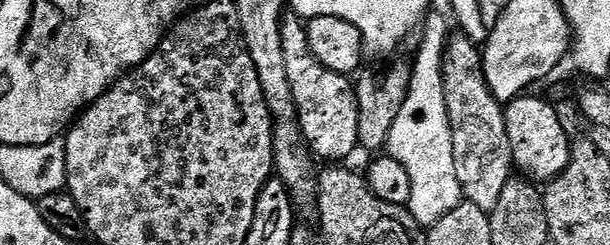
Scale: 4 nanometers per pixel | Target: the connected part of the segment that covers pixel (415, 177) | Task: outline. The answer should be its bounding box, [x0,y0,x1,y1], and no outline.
[385,32,464,226]

